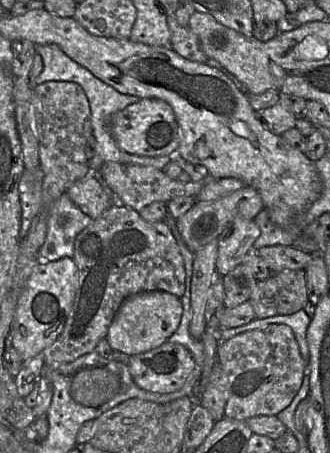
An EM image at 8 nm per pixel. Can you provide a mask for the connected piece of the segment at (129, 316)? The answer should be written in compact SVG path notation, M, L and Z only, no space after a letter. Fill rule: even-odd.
M166 291L140 292L128 296L117 310L107 333L113 350L130 356L142 354L167 342L179 327L183 313L181 299Z

